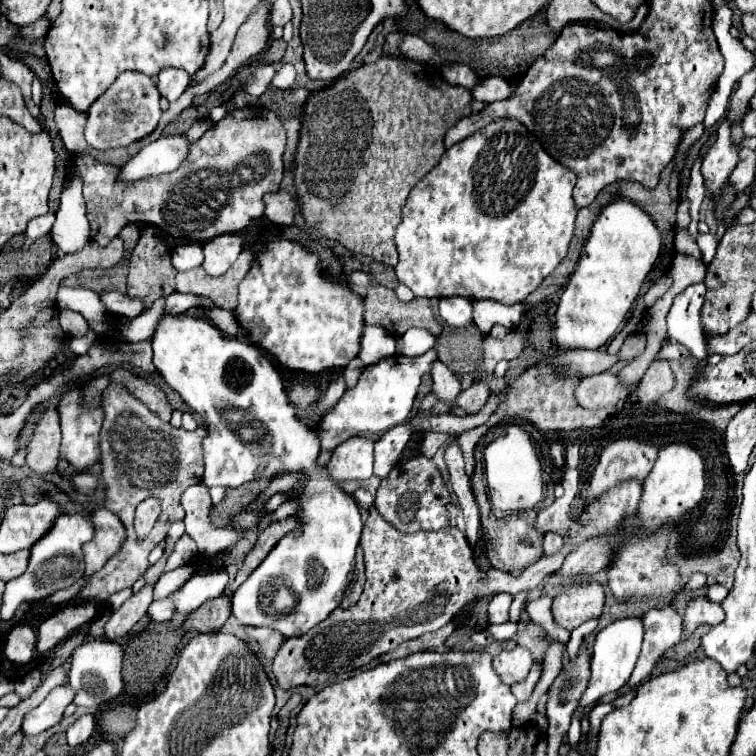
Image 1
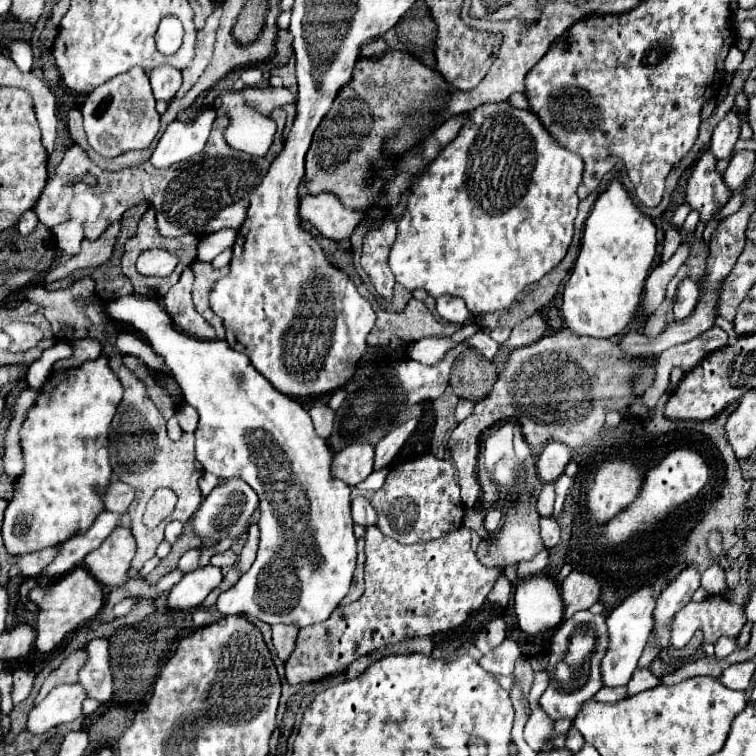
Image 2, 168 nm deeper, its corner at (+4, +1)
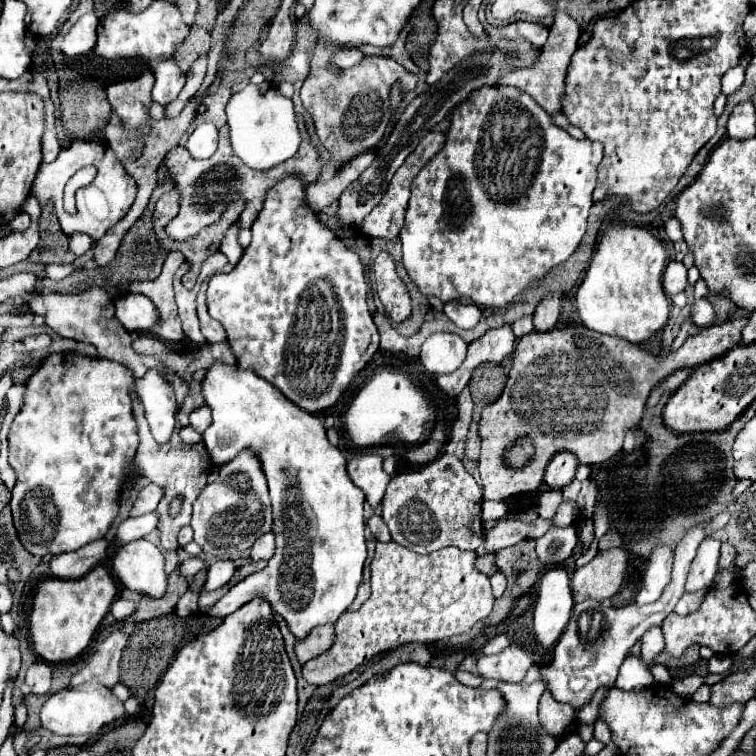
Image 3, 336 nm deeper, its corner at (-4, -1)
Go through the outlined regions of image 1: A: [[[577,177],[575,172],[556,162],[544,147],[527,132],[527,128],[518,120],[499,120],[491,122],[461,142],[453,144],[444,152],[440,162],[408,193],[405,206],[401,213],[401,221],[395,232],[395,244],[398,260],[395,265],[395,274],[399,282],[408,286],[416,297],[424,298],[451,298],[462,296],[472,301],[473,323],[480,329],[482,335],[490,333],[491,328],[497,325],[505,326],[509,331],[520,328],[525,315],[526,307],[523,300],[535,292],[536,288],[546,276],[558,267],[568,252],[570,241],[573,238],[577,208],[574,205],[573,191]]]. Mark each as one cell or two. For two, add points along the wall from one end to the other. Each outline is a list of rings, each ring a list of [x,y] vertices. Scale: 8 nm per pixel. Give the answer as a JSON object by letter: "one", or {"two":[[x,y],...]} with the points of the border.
{"A":{"two":[[472,301],[480,298],[495,299],[507,304],[522,301]]}}

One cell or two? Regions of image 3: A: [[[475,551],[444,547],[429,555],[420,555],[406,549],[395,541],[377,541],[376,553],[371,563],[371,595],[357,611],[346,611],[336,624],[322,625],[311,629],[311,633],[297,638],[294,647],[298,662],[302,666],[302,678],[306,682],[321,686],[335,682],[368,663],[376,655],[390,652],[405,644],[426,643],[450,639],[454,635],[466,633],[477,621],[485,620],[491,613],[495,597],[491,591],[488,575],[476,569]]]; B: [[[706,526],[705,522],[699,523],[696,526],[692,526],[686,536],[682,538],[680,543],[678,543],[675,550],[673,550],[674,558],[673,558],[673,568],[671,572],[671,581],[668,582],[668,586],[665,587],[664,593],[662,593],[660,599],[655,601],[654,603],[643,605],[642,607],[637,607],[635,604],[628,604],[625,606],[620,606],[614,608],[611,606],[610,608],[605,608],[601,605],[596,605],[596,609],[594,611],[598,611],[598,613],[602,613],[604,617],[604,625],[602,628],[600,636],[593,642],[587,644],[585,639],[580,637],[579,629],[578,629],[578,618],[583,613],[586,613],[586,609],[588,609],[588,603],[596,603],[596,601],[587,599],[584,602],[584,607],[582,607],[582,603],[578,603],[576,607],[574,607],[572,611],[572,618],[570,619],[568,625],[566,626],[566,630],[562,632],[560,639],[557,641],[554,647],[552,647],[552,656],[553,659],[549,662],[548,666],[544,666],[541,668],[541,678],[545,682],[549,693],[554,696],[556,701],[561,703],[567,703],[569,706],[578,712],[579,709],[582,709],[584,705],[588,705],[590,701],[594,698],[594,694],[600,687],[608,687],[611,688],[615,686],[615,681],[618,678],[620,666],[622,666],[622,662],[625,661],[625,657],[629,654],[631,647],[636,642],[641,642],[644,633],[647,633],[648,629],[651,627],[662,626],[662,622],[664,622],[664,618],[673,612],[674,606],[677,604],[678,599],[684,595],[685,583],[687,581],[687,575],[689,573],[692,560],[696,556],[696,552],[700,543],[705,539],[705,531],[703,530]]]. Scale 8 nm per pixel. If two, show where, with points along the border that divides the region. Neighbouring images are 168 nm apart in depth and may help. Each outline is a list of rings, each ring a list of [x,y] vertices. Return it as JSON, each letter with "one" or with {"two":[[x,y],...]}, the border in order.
{"A":{"two":[[333,624],[334,636],[331,644],[320,655],[314,656],[303,664]]},"B":"one"}

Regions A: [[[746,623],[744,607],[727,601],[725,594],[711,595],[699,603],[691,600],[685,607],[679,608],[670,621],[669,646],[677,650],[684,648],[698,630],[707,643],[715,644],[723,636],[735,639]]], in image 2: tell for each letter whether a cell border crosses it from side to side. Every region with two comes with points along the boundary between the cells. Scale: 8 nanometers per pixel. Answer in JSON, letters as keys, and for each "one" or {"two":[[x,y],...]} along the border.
{"A":"one"}

